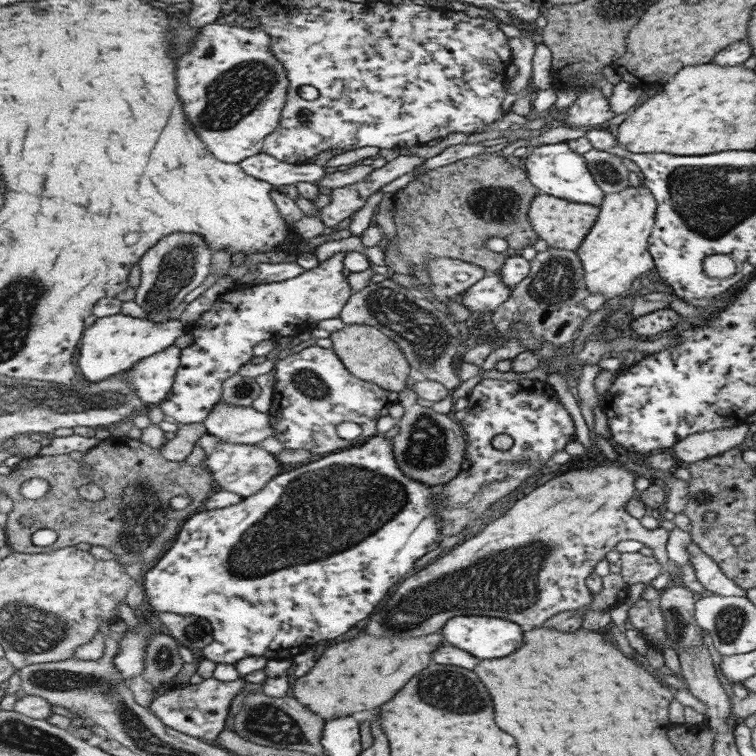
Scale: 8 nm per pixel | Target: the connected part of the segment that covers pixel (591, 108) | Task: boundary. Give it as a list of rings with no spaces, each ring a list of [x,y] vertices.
[[[600,87],[589,88],[567,108],[567,126],[571,128],[593,128],[599,127],[603,122],[611,120],[615,116],[611,110],[610,98],[603,96]]]

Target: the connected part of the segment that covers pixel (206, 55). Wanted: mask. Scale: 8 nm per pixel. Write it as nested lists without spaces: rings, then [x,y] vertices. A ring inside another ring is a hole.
[[[217,22],[205,26],[197,42],[179,60],[181,102],[193,128],[209,151],[230,164],[263,153],[265,139],[282,126],[281,113],[288,102],[289,70],[272,50],[273,36],[263,28],[227,26]]]

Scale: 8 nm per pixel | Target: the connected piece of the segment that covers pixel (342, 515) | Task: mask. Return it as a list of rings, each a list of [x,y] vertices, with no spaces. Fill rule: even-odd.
[[[376,437],[365,444],[350,449],[315,457],[309,463],[296,469],[281,473],[263,490],[253,496],[248,496],[241,503],[217,510],[201,510],[189,518],[176,537],[173,547],[161,557],[161,560],[144,574],[144,588],[148,595],[150,606],[159,613],[177,612],[181,616],[203,616],[211,622],[214,640],[204,650],[205,659],[217,663],[235,665],[246,657],[261,656],[267,660],[292,660],[297,654],[315,647],[321,640],[333,640],[343,634],[347,635],[361,620],[369,618],[381,600],[387,596],[387,590],[395,586],[413,564],[439,548],[442,540],[441,516],[437,516],[437,491],[435,486],[421,484],[405,476],[401,466],[397,464],[396,449],[393,440]]]

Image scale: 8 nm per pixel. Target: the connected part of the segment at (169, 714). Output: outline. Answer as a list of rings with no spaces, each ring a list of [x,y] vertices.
[[[215,678],[203,679],[199,684],[188,684],[183,688],[163,686],[163,694],[151,701],[149,710],[156,713],[161,721],[179,732],[212,742],[225,731],[227,718],[231,714],[231,704],[249,684],[243,678],[234,681],[219,681]]]

